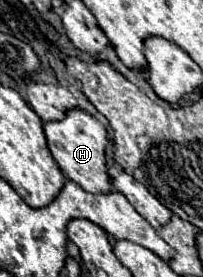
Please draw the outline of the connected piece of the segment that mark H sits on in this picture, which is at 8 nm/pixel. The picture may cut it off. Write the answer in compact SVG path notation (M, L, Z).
M68 109L64 119L60 121L46 121L44 133L48 141L48 149L60 167L60 171L66 175L66 179L78 183L82 189L90 193L108 193L110 191L110 177L106 169L106 157L104 149L108 143L106 127L92 115L84 113L82 109Z

